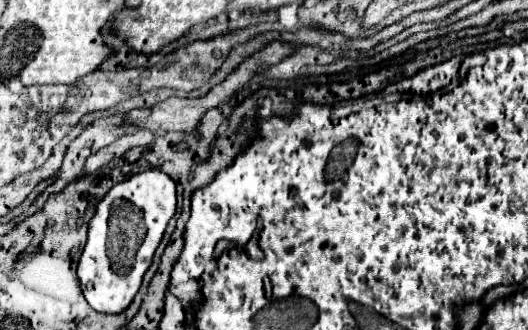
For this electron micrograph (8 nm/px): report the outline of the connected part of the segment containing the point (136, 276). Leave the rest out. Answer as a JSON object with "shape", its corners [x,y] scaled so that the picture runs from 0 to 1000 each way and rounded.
{"shape":[[[307,515],[254,527],[189,600],[167,673],[167,733],[148,788],[148,855],[163,915],[178,939],[223,952],[246,927],[330,642],[333,558]]]}

